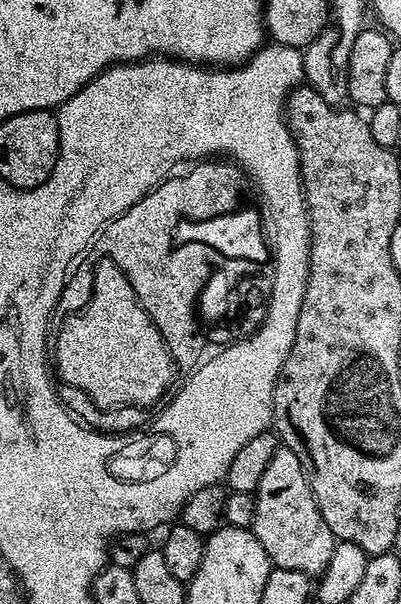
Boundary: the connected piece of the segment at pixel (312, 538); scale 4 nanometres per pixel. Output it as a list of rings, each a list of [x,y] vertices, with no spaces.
[[[277,446],[254,494],[256,508],[250,530],[258,537],[262,549],[266,549],[273,567],[298,569],[298,573],[318,577],[326,565],[330,565],[338,540],[318,509],[302,461],[298,461],[297,455],[288,447]]]

